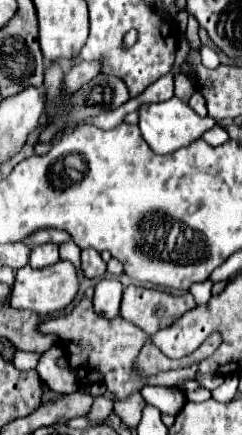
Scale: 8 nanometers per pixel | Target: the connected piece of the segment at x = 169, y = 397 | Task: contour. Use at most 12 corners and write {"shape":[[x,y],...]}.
{"shape":[[146,386],[142,398],[162,414],[176,416],[186,404],[178,388]]}

